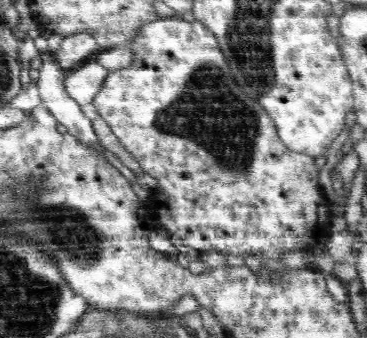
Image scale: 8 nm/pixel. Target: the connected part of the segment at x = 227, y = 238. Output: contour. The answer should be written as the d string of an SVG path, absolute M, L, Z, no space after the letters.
M175 16L146 23L134 40L126 45L134 55L134 62L124 69L110 72L92 103L101 119L106 120L112 128L121 145L138 161L143 173L148 173L157 179L159 187L151 191L151 202L157 206L158 225L164 227L166 231L169 230L168 235L177 235L182 244L198 251L220 251L234 262L252 254L260 259L261 265L265 265L268 261L280 261L282 255L289 251L309 251L326 237L331 227L331 202L322 194L318 185L319 171L316 161L304 153L291 151L282 143L272 116L264 110L262 104L250 99L250 96L232 79L230 66L218 45L212 31L196 20L190 23Z

